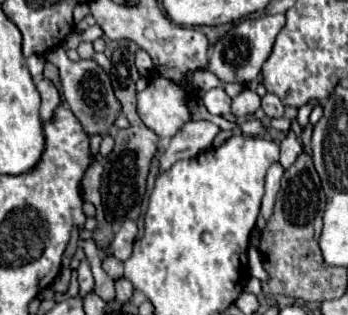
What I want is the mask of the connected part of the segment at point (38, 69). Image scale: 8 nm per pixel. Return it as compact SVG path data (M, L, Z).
M31 55L31 57L27 57L27 65L29 65L29 73L33 75L33 81L37 83L37 81L41 81L43 79L43 63L45 63L45 59L41 57L41 55Z

